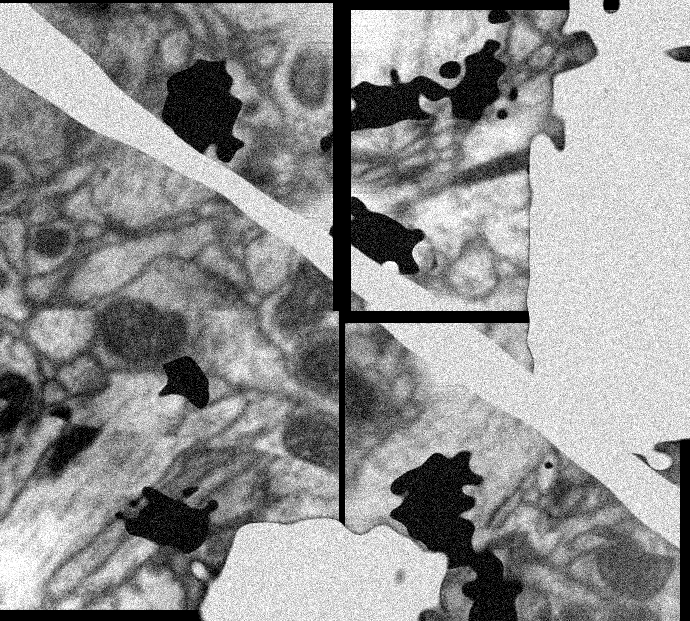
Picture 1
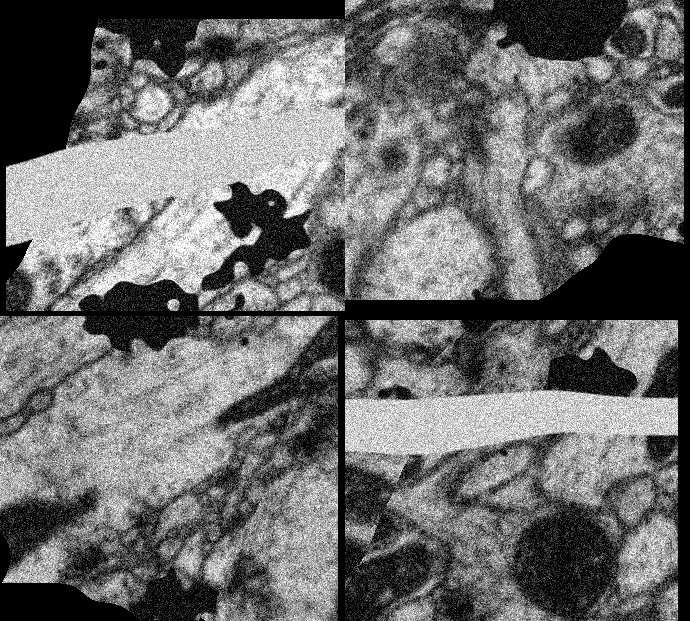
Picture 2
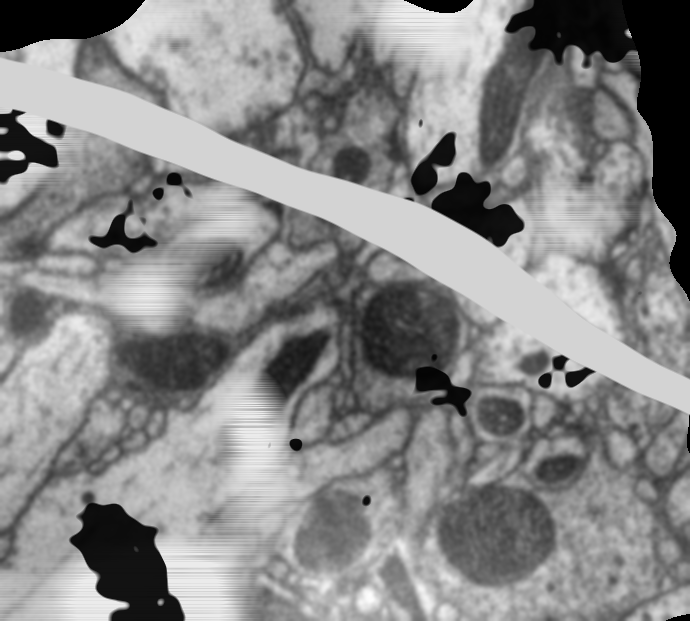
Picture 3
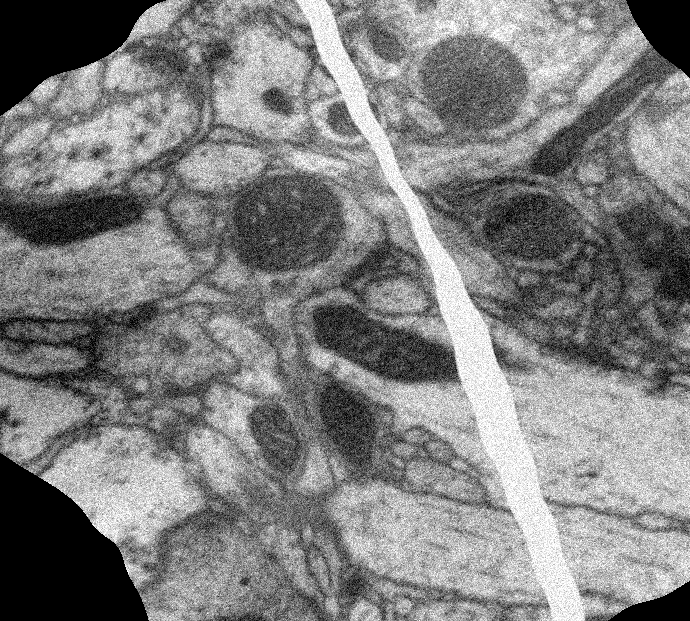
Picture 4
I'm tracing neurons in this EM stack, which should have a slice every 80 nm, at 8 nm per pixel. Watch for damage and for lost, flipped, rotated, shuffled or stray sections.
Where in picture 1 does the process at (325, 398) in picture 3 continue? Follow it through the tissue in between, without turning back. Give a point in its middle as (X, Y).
(268, 262)

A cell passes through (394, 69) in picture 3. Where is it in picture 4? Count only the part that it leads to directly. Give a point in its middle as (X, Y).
(49, 332)

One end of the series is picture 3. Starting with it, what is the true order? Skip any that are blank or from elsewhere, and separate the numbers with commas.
3, 4, 2, 1

